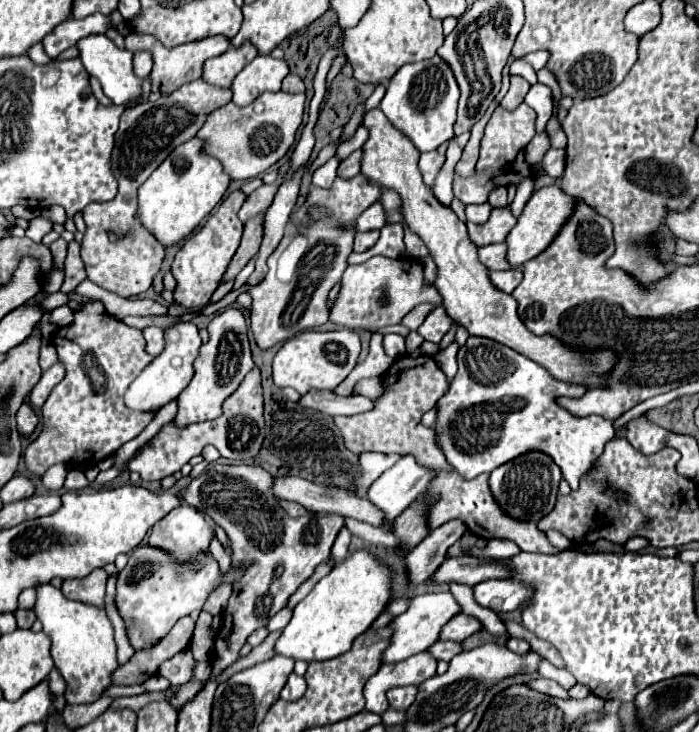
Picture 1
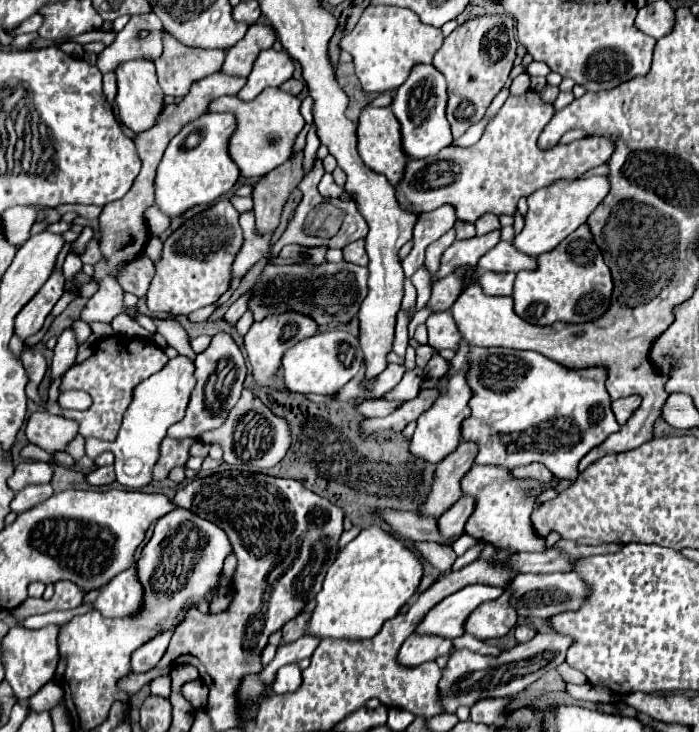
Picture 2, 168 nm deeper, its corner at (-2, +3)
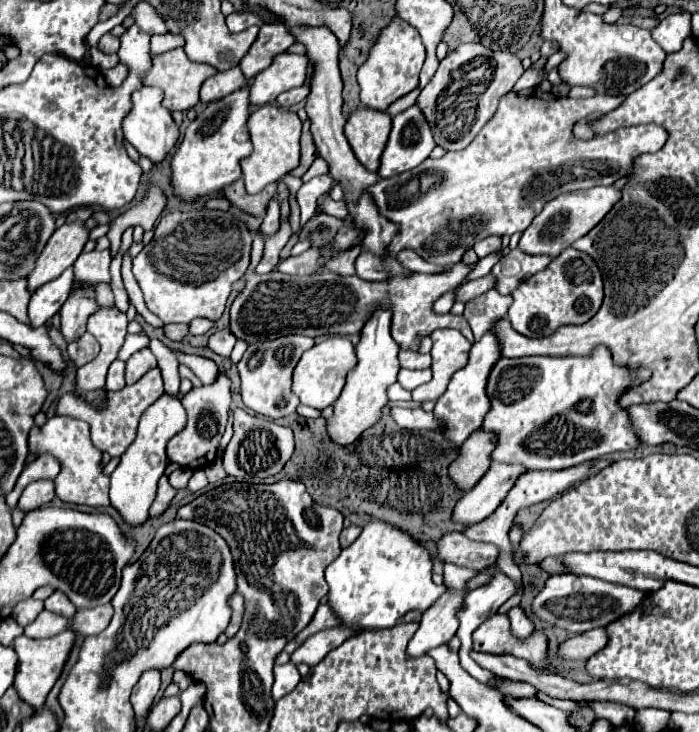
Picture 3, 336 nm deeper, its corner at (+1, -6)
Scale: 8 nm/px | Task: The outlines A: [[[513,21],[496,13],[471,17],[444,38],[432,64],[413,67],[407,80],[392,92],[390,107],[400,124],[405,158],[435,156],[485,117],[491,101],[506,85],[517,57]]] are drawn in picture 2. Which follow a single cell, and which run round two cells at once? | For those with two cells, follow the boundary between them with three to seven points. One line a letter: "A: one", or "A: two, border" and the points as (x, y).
A: two, border (433, 64), (445, 81), (445, 117), (453, 138)

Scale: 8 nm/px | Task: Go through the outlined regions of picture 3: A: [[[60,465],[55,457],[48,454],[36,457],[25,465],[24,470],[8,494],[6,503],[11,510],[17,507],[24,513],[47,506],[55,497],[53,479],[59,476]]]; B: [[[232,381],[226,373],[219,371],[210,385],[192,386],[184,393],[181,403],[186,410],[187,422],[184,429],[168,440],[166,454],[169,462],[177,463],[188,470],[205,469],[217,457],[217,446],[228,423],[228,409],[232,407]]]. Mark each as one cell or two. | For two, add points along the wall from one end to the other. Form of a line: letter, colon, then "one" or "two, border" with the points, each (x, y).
A: two, border (52, 480), (40, 479), (31, 482), (22, 491), (15, 504), (16, 506)
B: one

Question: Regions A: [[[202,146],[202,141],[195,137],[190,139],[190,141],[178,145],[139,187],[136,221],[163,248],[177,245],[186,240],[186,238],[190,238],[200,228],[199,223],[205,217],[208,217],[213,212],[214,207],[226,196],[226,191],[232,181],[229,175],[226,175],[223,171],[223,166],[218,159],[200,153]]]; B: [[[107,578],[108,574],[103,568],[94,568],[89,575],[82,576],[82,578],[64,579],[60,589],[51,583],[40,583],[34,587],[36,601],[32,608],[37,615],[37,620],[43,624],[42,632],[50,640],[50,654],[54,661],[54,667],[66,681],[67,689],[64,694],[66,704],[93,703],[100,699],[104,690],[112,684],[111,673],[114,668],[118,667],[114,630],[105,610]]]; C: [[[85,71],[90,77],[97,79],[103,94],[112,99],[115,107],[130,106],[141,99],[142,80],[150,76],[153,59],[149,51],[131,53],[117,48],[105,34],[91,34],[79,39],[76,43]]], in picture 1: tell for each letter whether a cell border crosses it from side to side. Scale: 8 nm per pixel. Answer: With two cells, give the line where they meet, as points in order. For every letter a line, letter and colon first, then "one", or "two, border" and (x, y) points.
A: one
B: two, border (60, 589), (71, 599), (80, 600), (86, 604), (94, 604), (104, 609)
C: two, border (134, 53), (132, 56), (132, 71), (138, 78), (142, 79)

